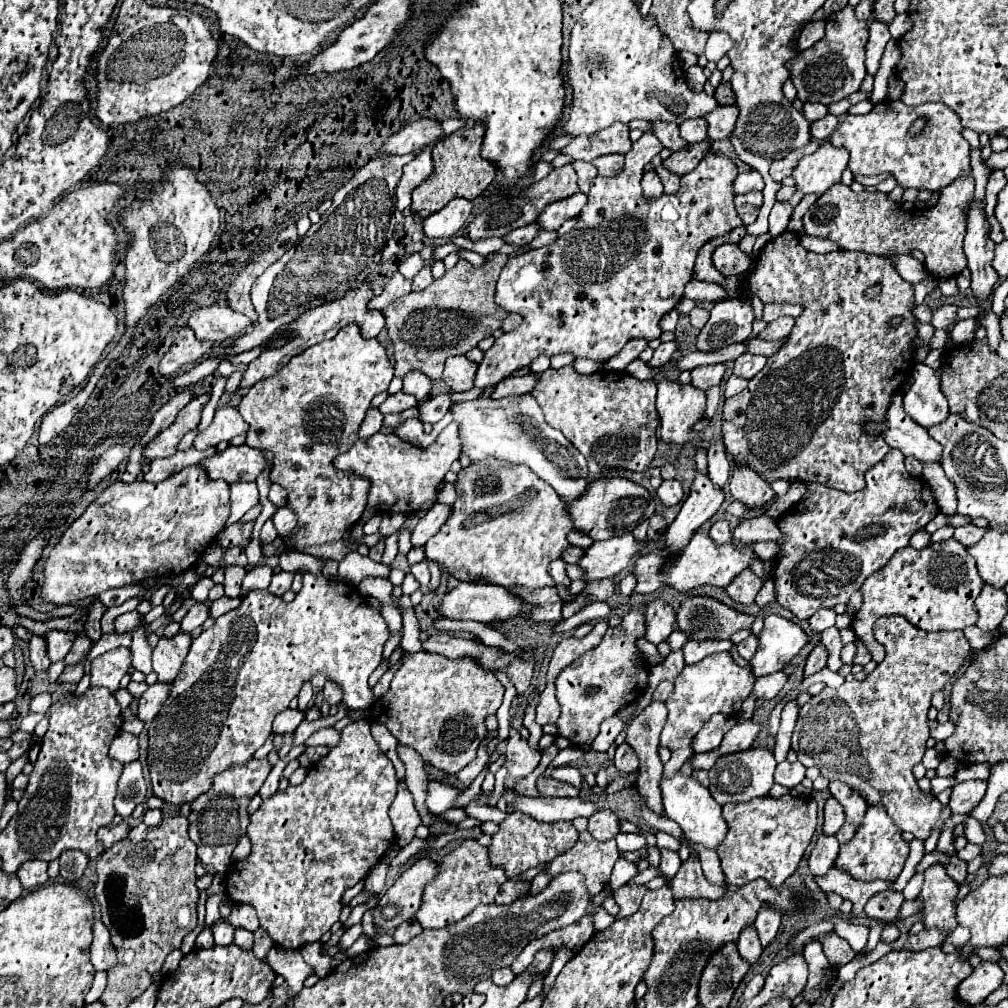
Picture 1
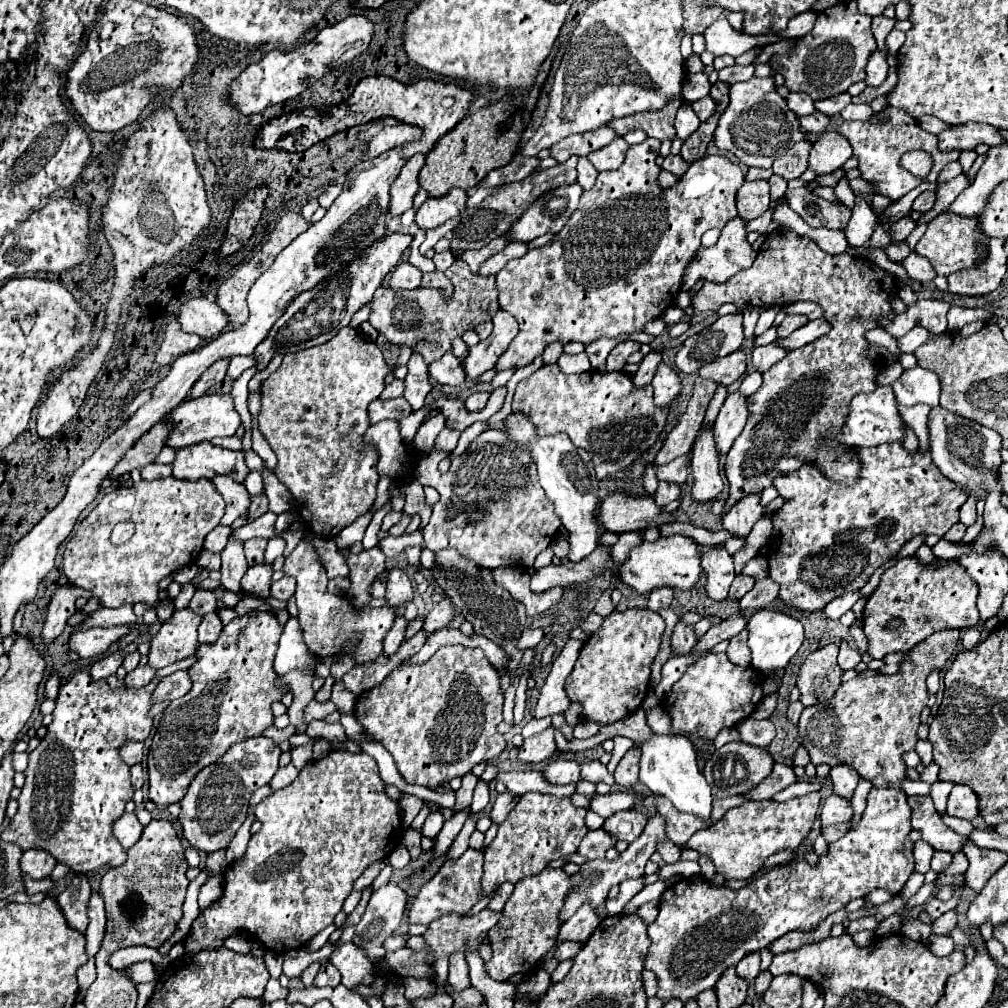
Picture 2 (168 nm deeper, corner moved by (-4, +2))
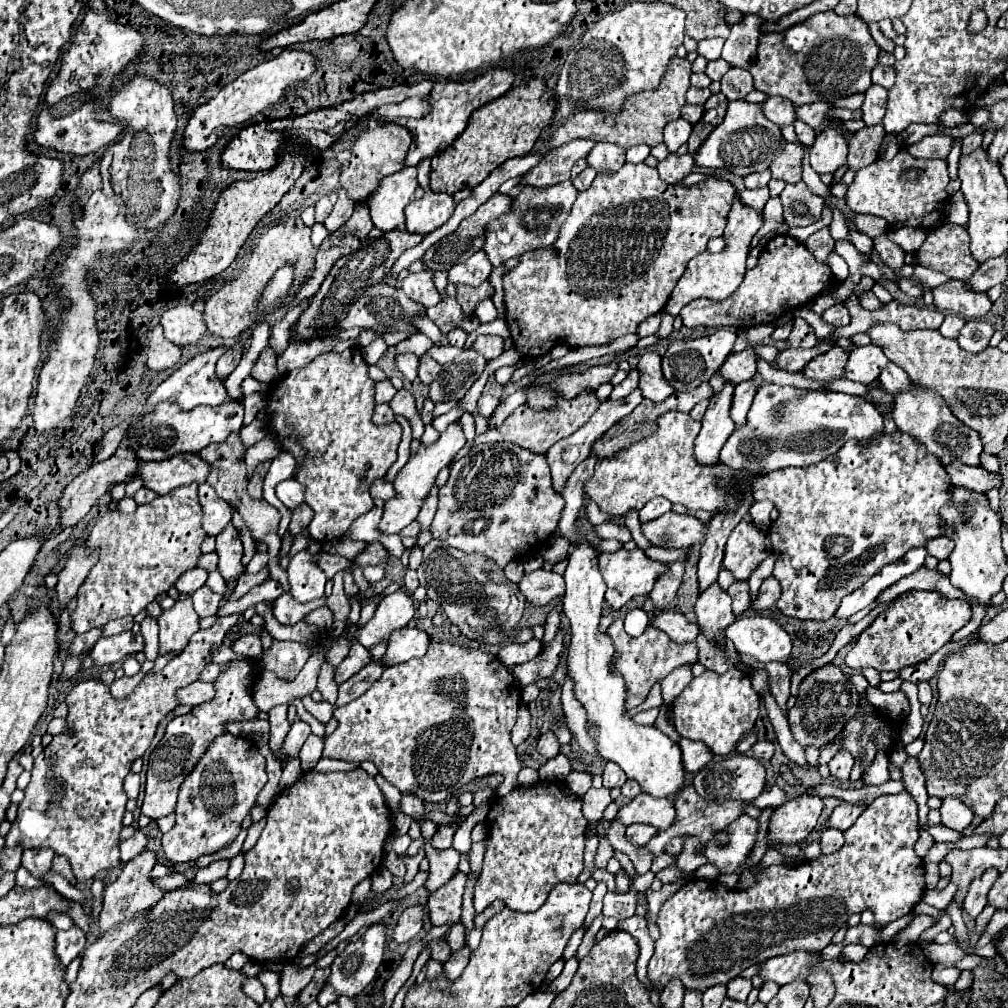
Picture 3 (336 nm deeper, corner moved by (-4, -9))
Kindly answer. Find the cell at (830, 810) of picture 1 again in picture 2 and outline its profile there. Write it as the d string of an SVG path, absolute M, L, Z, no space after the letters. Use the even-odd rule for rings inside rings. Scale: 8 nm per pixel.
M829 796L821 808L821 824L841 824L841 822L849 822L853 816L853 808L851 802L841 798L841 796Z

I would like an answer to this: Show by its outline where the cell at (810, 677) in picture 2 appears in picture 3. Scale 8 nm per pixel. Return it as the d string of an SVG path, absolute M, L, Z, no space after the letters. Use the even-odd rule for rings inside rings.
M825 665L811 675L807 675L799 687L797 703L789 709L789 725L795 741L801 747L817 747L823 749L829 741L835 741L841 729L849 719L855 717L859 703L859 693L853 683L843 675L843 671L835 665Z

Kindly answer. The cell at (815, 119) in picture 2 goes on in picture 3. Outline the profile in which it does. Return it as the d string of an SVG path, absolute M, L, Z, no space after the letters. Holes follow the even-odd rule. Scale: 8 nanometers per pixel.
M795 121L793 127L795 127L795 135L797 135L799 143L811 147L811 145L813 145L813 139L815 139L815 131L813 131L809 125L801 123L801 121Z

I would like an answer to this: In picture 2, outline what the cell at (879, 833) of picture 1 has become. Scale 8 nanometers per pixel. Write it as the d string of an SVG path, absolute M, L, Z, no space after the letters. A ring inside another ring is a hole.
M871 788L867 796L867 808L859 824L855 824L843 838L829 844L829 854L819 858L817 866L809 866L805 860L795 860L791 864L775 866L763 872L759 878L751 880L749 886L733 890L729 886L715 888L705 882L703 876L683 878L667 888L661 896L659 916L647 928L651 938L651 948L645 958L645 968L651 970L657 980L657 998L669 1002L679 998L681 1002L695 1000L697 994L715 986L725 968L737 964L745 954L761 950L775 942L779 936L791 930L813 930L829 914L845 908L847 902L855 898L865 898L875 888L887 888L899 894L907 878L913 874L913 842L907 838L911 830L911 808L905 794L895 788Z

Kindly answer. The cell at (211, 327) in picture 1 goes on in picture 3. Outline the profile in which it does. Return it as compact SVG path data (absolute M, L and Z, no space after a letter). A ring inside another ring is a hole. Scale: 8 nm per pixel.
M177 305L173 309L167 309L161 315L159 323L163 327L165 337L175 345L197 343L207 331L203 315L191 305Z

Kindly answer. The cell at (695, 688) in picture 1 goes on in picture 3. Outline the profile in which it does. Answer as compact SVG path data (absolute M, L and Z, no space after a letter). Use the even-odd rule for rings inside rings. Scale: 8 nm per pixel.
M729 669L723 675L705 671L703 675L695 677L673 701L671 711L675 713L673 723L681 737L703 741L713 755L727 757L735 751L737 741L755 727L755 721L759 719L759 703L761 697L745 673L737 669Z

